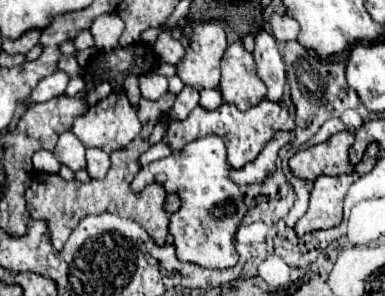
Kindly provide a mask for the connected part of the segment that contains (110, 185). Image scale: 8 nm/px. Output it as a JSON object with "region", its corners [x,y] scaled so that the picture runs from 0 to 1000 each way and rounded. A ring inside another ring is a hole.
{"region":[[[431,314],[405,341],[390,341],[374,328],[364,334],[358,402],[369,409],[369,449],[358,449],[358,463],[327,503],[306,503],[291,517],[291,564],[270,605],[234,605],[223,618],[208,618],[208,611],[166,611],[156,591],[119,591],[119,584],[94,591],[94,605],[83,611],[83,625],[68,645],[68,699],[73,699],[83,740],[119,747],[125,780],[130,780],[130,814],[145,848],[156,848],[166,834],[171,807],[182,801],[182,787],[192,780],[192,767],[203,760],[203,747],[213,733],[239,726],[239,720],[270,720],[270,713],[291,713],[291,720],[322,726],[322,733],[364,753],[384,780],[384,794],[405,814],[405,828],[431,821],[431,794],[436,794],[436,720],[426,713],[431,645],[421,639],[421,625],[395,618],[374,645],[343,652],[338,611],[364,578],[358,524],[390,497],[384,490],[390,443],[416,409],[416,395],[447,368],[452,334],[457,334],[452,314]]]}

